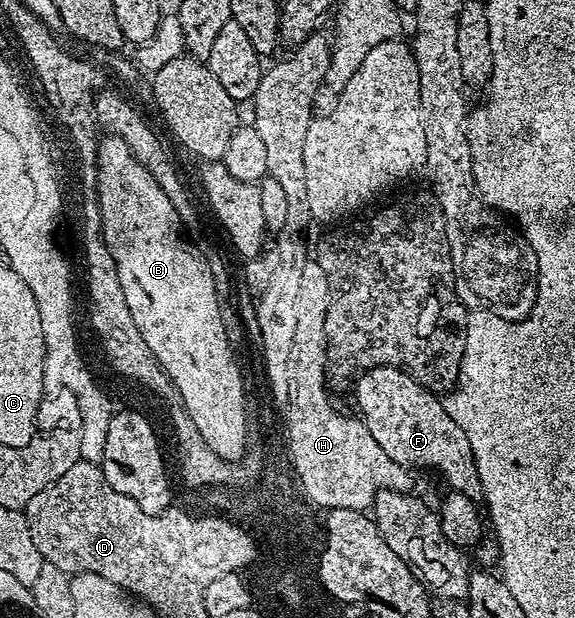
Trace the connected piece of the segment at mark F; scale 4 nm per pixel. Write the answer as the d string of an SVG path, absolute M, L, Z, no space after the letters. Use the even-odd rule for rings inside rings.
M374 366L357 382L354 390L358 397L357 413L370 430L372 440L392 460L407 468L423 466L426 470L435 470L450 485L451 491L471 496L479 493L478 460L468 432L447 412L445 401L435 391L427 390L412 376L391 366Z

